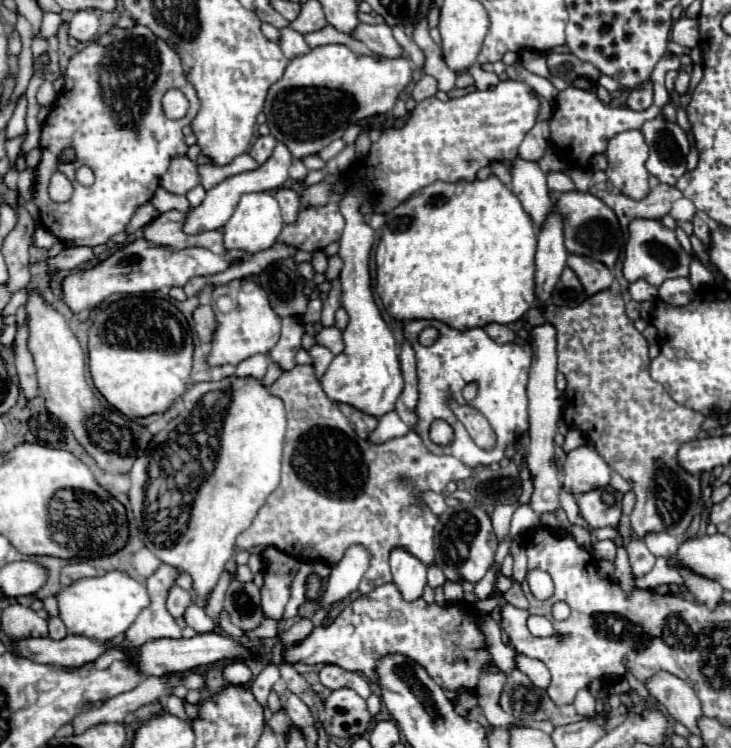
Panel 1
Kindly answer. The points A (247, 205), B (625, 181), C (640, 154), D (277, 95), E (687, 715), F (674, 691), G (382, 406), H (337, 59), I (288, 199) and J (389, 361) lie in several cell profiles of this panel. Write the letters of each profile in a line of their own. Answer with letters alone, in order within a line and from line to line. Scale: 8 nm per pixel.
A
B C
D H
E F
G J
I

